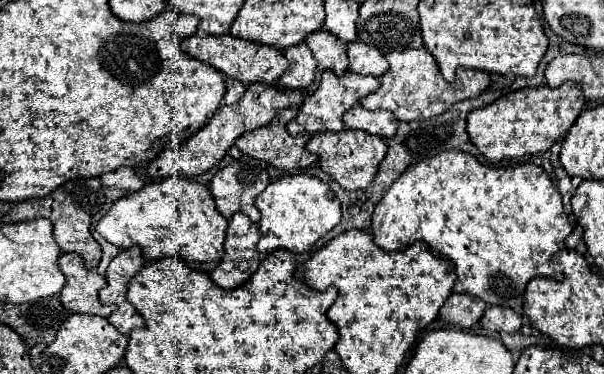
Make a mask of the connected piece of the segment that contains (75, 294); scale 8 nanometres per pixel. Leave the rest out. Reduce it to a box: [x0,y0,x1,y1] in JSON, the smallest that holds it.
[59,253,115,317]

